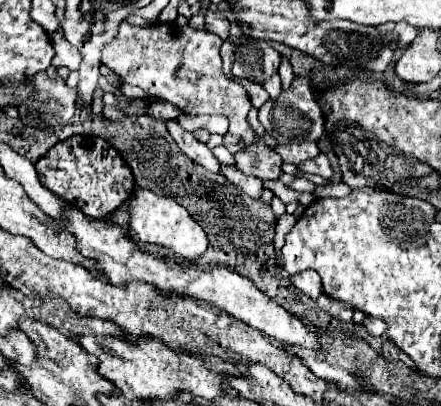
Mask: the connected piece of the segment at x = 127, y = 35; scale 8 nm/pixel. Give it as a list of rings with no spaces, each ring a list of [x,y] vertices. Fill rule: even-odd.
[[[121,21],[117,37],[103,47],[103,63],[127,85],[141,87],[149,97],[155,97],[159,101],[167,101],[175,107],[179,107],[183,113],[191,115],[225,115],[229,119],[229,130],[225,135],[225,147],[235,155],[243,149],[247,149],[255,141],[255,131],[251,129],[247,121],[247,113],[251,111],[251,99],[247,91],[229,81],[227,75],[221,69],[221,37],[215,33],[209,33],[205,29],[193,29],[193,27],[179,27],[175,23],[159,23],[149,29],[135,27],[127,21]]]

